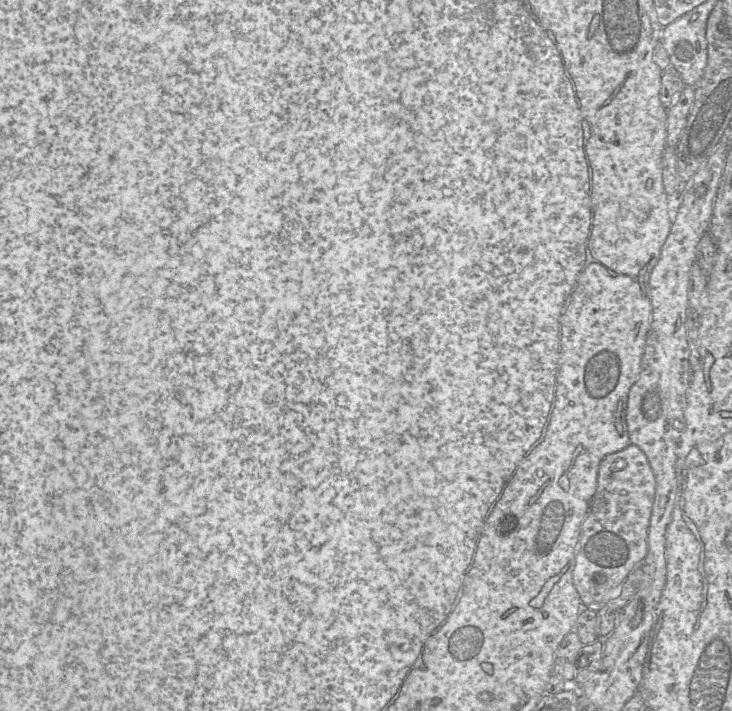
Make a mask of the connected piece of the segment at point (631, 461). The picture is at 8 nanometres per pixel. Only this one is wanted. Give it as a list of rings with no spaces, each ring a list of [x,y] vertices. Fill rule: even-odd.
[[[629,444],[601,461],[594,496],[580,526],[574,559],[573,583],[583,609],[599,611],[617,597],[628,575],[644,561],[655,488],[648,459],[636,445]]]

